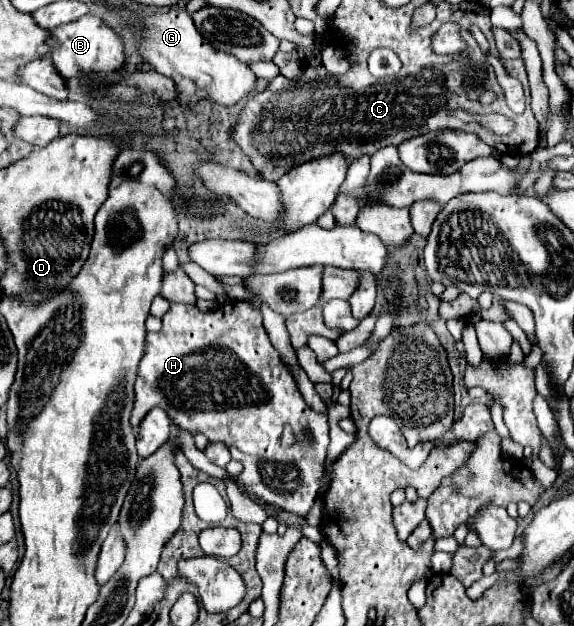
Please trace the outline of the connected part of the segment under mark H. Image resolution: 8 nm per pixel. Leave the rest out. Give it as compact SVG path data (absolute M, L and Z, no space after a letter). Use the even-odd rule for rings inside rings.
M228 301L228 303L222 303L218 309L208 311L208 313L200 311L196 305L174 303L174 305L170 305L168 313L162 317L162 323L164 323L164 327L162 327L160 333L148 333L148 335L146 335L146 349L144 349L144 357L142 357L142 361L140 361L140 373L138 373L136 387L134 387L134 389L136 389L136 403L134 403L134 411L132 411L132 425L134 425L134 429L138 429L138 423L142 421L142 417L144 417L150 409L160 407L160 409L168 411L172 423L178 425L180 429L186 429L186 431L190 431L192 435L194 435L194 433L204 433L204 435L208 437L208 441L222 441L222 443L230 449L232 459L236 459L236 461L240 461L240 463L244 465L244 471L236 477L236 481L238 481L244 489L248 489L250 493L254 493L254 495L256 495L260 501L264 501L264 503L276 505L276 507L280 507L280 509L284 509L284 511L288 511L288 513L294 513L294 515L302 515L302 517L304 517L304 515L310 511L310 507L312 507L312 503L314 503L314 499L316 499L316 495L318 495L318 487L320 487L320 477L322 477L322 467L324 467L324 457L326 457L324 453L326 453L328 441L330 441L330 437L328 437L328 431L330 431L330 427L328 427L328 417L322 415L322 413L312 411L312 409L306 405L306 401L302 399L302 393L298 391L298 385L296 385L296 379L294 379L290 367L282 361L282 355L272 347L272 343L270 343L270 339L268 339L268 333L266 333L264 325L262 325L262 315L260 315L260 311L254 309L254 307L252 307L250 303L246 303L246 301ZM286 423L292 425L296 437L300 439L300 441L296 443L296 447L288 447L288 449L284 449L284 447L280 445L282 427L284 427Z

